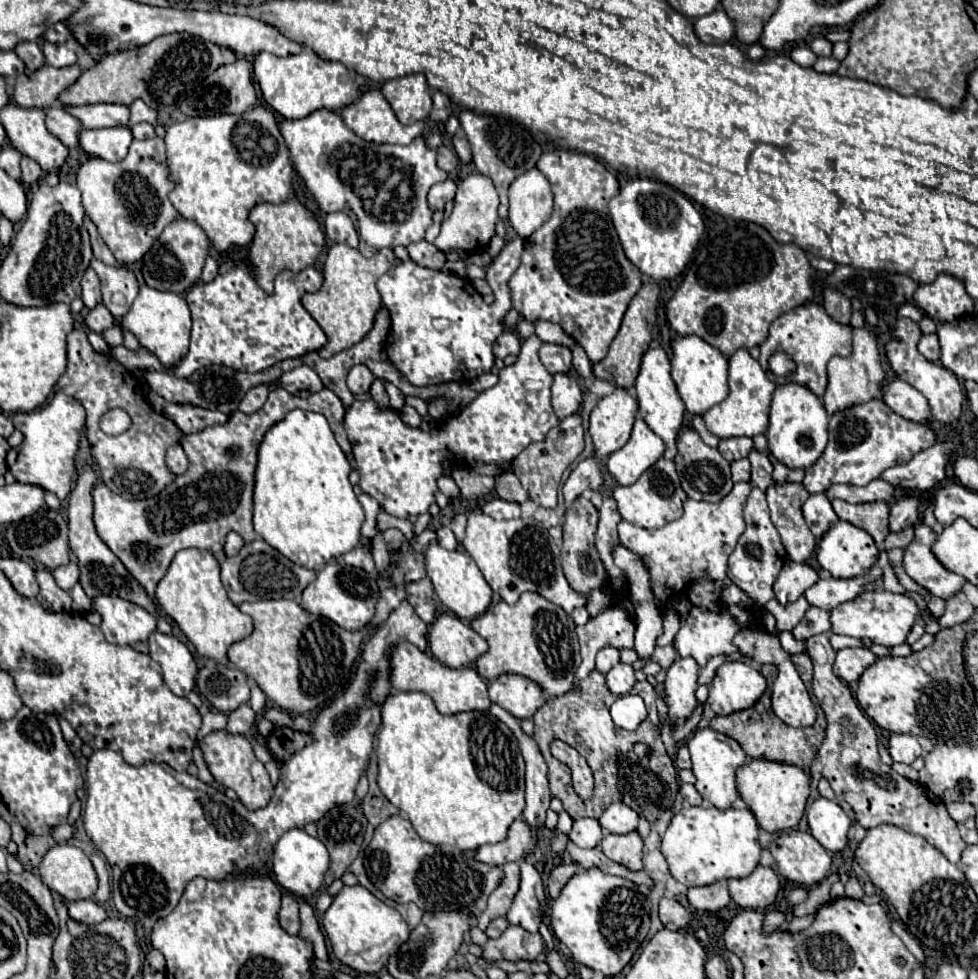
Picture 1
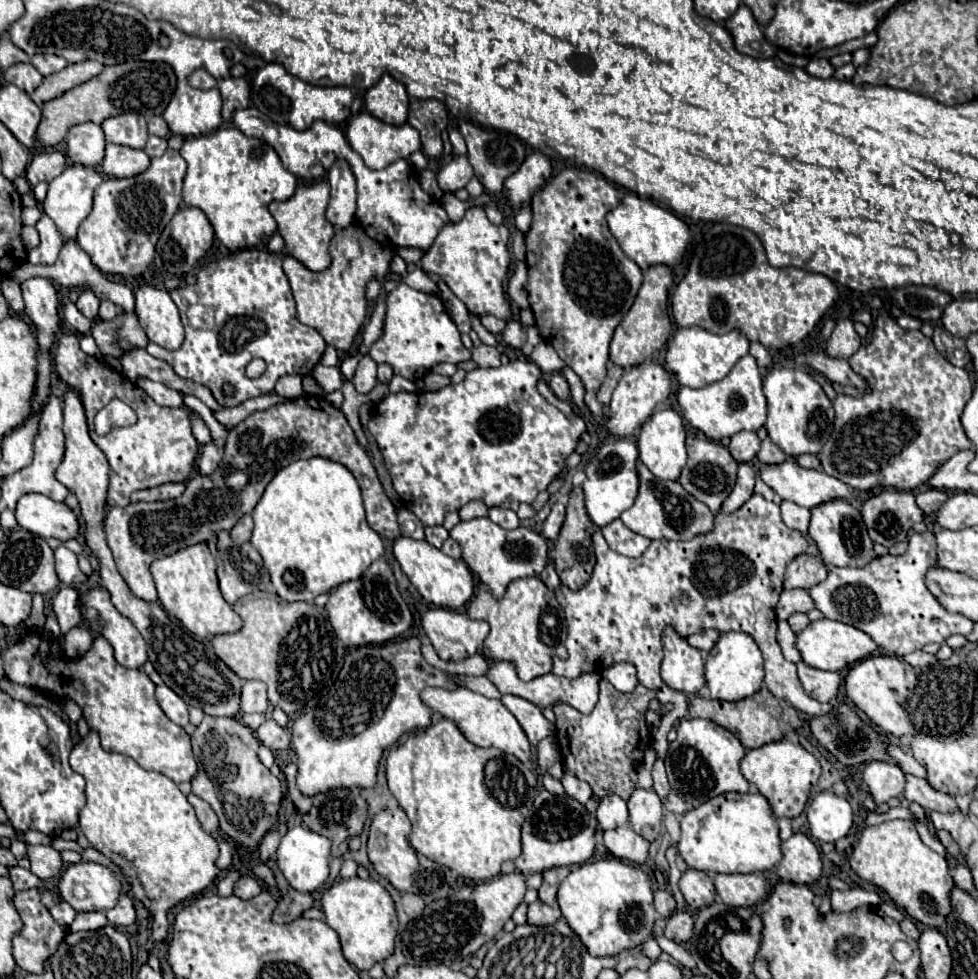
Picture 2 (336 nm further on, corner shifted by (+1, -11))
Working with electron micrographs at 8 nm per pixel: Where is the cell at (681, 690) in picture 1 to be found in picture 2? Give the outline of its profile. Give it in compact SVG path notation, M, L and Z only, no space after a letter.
M673 628L663 632L663 664L661 664L661 678L663 682L683 694L699 694L705 686L703 674L703 660L699 650L687 644Z

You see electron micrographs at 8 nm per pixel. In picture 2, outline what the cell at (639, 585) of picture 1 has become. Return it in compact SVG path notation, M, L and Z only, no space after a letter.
M619 662L619 664L613 664L611 668L603 670L603 678L607 678L619 692L633 692L637 686L635 668L627 662Z

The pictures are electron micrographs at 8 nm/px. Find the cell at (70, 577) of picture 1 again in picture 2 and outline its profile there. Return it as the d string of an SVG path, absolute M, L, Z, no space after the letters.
M59 546L55 550L55 572L59 576L59 580L67 586L79 586L83 584L87 578L85 574L79 570L79 564L77 564L77 554L73 554L71 550Z

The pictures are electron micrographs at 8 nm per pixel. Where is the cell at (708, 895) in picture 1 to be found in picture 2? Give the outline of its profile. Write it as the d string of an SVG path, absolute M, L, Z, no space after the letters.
M689 868L687 872L683 872L683 876L679 880L679 888L685 896L685 902L693 910L701 910L701 908L713 904L713 900L715 900L715 886L707 872Z

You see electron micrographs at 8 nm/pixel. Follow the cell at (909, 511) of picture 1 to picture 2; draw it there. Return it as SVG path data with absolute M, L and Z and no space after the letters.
M929 488L929 490L919 492L915 496L915 500L917 500L917 506L925 512L925 516L929 516L929 514L935 514L941 508L941 504L947 500L947 494L941 492L941 490Z

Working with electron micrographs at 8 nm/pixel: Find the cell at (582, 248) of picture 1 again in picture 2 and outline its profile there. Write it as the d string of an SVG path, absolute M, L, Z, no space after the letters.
M575 168L563 170L561 174L557 174L551 182L547 182L547 184L533 196L533 200L531 200L533 222L531 222L529 232L525 234L525 244L527 244L527 258L525 258L525 262L527 262L527 270L529 270L529 272L527 272L529 278L527 278L525 290L527 290L529 306L531 306L533 316L535 316L535 324L537 324L537 328L539 328L539 334L543 336L543 340L545 340L547 344L551 344L551 346L555 348L555 352L561 356L561 360L563 360L569 368L573 368L573 372L579 374L579 378L583 380L583 386L585 386L585 404L587 404L587 408L589 408L593 414L601 414L601 412L603 412L603 406L597 402L595 394L597 394L597 390L599 390L603 378L607 376L609 342L611 342L613 330L615 330L615 326L625 318L625 314L629 312L629 308L633 306L633 300L635 300L635 296L637 296L637 292L639 292L639 288L641 288L641 282L643 282L643 272L641 272L641 268L639 268L633 260L629 260L629 258L623 254L623 250L619 248L617 240L615 240L613 234L609 232L609 226L607 226L607 220L605 220L607 212L613 210L613 208L621 202L621 198L623 198L623 190L619 190L613 182L605 180L603 176L597 176L597 174L589 172L589 170L575 170Z

